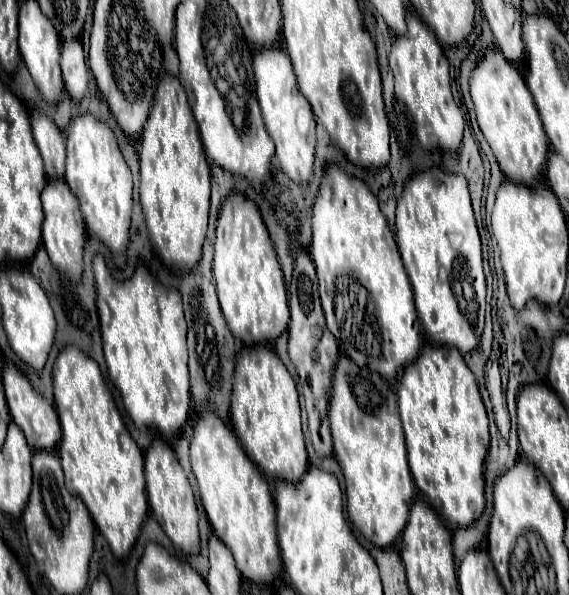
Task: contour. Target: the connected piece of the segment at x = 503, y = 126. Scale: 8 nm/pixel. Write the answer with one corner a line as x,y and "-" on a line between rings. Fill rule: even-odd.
489,49
471,73
471,97
475,103
477,123
485,135
497,163
507,179
521,185
533,185
543,173
549,143
541,127
537,107
527,91
519,71
497,51

